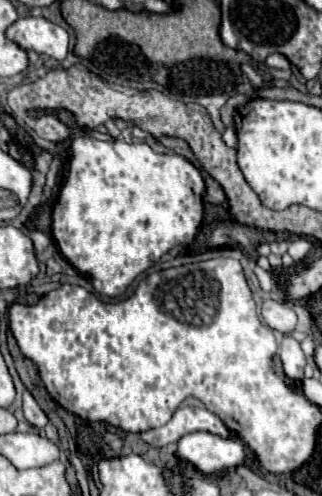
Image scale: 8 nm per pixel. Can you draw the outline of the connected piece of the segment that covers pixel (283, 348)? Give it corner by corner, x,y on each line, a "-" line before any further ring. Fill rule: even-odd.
284,336
282,344
280,344
280,360
284,366
284,374
298,382
304,378
304,366
306,366
306,356
300,348
300,342
296,342
290,336

